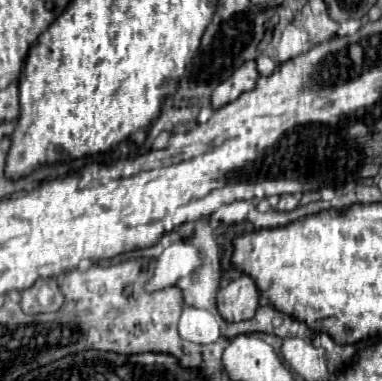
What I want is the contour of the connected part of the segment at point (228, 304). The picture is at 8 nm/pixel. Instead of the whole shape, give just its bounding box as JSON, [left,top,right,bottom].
[217,274,259,322]

